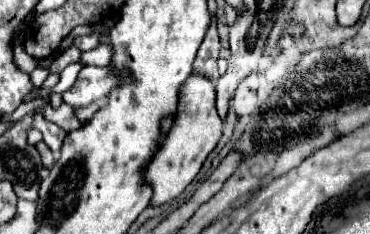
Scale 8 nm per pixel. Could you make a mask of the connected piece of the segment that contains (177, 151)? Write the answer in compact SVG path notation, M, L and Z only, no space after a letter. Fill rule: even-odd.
M191 73L183 85L183 99L179 105L177 121L173 123L171 133L167 135L167 139L163 141L163 145L157 149L157 153L147 165L145 181L153 187L151 205L155 207L163 205L183 193L183 189L199 173L207 155L215 149L221 137L221 127L223 127L223 119L215 109L215 83L199 73Z

